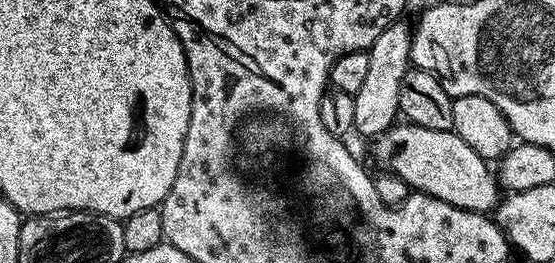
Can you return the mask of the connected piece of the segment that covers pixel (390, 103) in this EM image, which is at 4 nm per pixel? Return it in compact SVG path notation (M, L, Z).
M397 21L389 25L382 37L378 37L378 41L374 41L374 45L368 48L370 65L362 89L358 89L354 101L355 134L375 137L389 131L397 122L400 115L398 89L402 89L402 77L410 70L411 44L412 27L404 24L404 21Z

